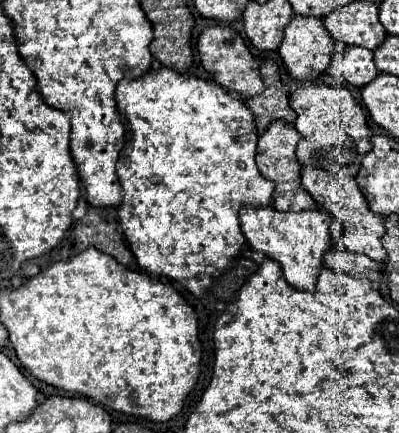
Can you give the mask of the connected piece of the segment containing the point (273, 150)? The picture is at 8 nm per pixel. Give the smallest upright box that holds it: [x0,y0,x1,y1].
[256,121,318,211]

